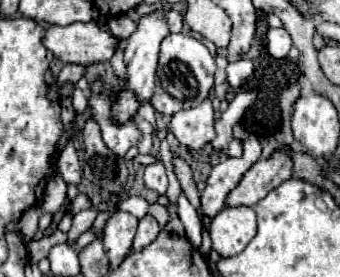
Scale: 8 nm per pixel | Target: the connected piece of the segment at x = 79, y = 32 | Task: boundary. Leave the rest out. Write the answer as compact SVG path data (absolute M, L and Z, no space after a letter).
M96 21L70 23L66 27L50 25L46 27L42 43L64 65L94 65L108 61L114 53L114 47L122 45L120 39L104 33Z

